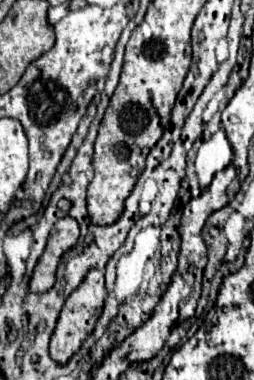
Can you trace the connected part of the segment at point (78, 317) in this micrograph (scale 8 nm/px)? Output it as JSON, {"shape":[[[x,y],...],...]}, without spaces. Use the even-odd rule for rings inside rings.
{"shape":[[[92,268],[84,276],[80,286],[66,298],[66,302],[60,310],[60,318],[58,318],[54,334],[50,338],[50,354],[52,354],[52,358],[56,358],[56,362],[68,362],[72,358],[72,354],[80,348],[80,344],[86,340],[86,336],[94,330],[94,324],[102,314],[104,298],[106,298],[104,272],[98,270],[98,268]]]}

